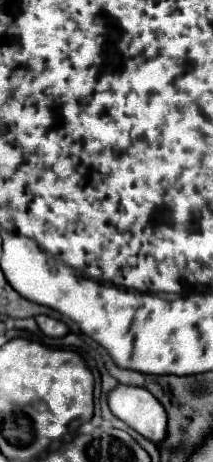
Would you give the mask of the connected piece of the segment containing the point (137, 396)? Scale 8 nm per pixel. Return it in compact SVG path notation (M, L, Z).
M119 385L109 393L109 409L155 445L163 443L167 437L167 415L163 405L143 387Z

